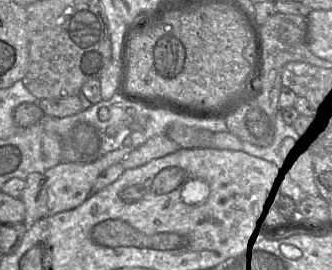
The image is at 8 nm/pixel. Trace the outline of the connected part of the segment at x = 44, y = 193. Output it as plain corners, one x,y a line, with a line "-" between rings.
122,147
90,163
61,162
45,172
28,175
25,179
26,187
20,197
25,205
23,224
29,227
42,218
80,206
92,194
98,176
110,166
121,163
135,149

